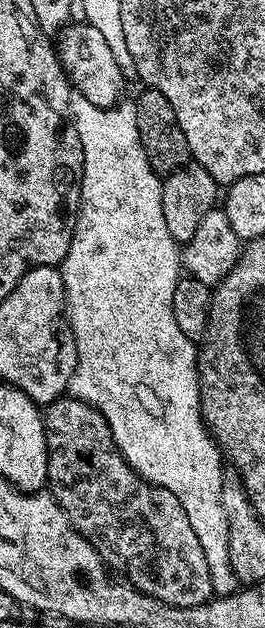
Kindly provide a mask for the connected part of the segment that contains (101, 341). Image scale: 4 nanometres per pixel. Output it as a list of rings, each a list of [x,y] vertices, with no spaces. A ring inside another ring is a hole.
[[[73,92],[69,95],[69,113],[73,119],[75,132],[79,132],[79,144],[83,144],[83,172],[81,173],[81,204],[77,212],[77,223],[73,229],[71,248],[67,248],[67,256],[61,261],[59,267],[61,279],[65,285],[67,330],[75,340],[77,349],[77,363],[69,381],[68,397],[78,398],[95,407],[107,420],[117,451],[125,457],[132,470],[145,482],[150,482],[151,485],[159,488],[167,488],[167,492],[171,492],[181,501],[187,520],[191,520],[191,528],[195,528],[195,536],[199,536],[199,544],[203,544],[203,552],[207,556],[207,568],[211,572],[214,595],[235,594],[239,589],[239,583],[231,568],[231,552],[227,552],[227,516],[223,512],[221,499],[223,455],[201,415],[201,385],[197,371],[198,347],[191,340],[187,340],[187,336],[183,336],[179,323],[175,321],[173,307],[175,284],[178,278],[182,277],[183,267],[179,244],[171,236],[171,231],[167,228],[167,220],[163,217],[162,175],[153,169],[153,165],[147,160],[147,152],[143,152],[137,127],[137,107],[132,101],[122,100],[116,106],[96,106],[83,95]]]

